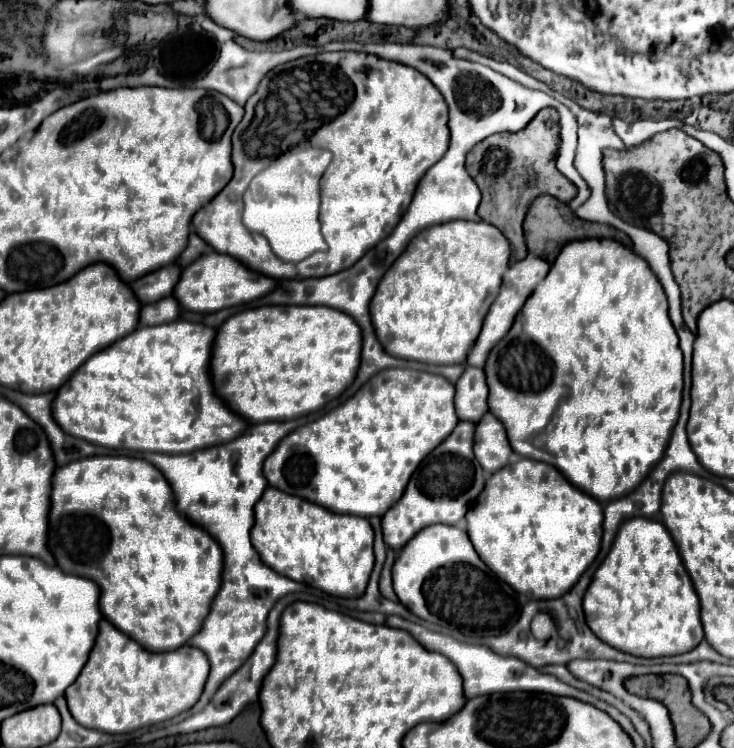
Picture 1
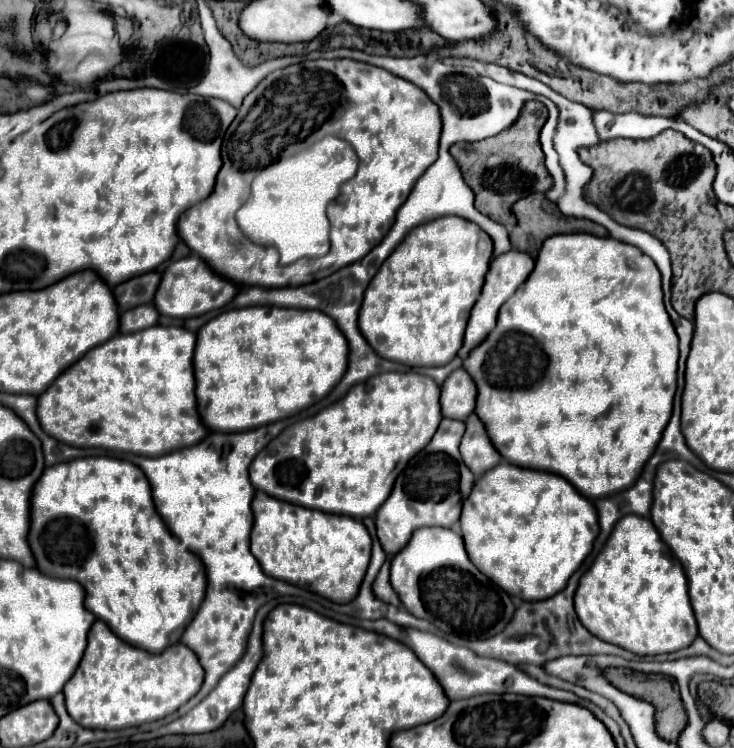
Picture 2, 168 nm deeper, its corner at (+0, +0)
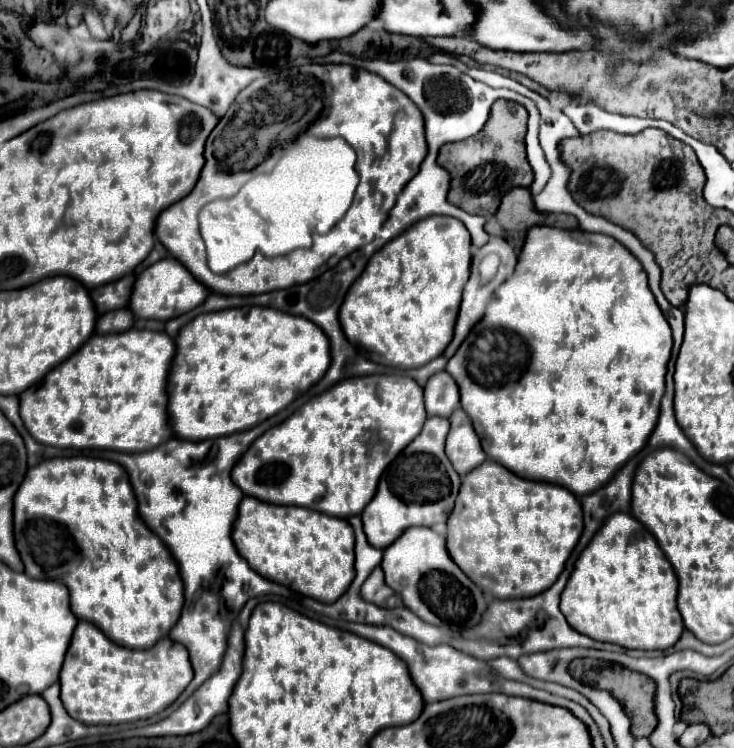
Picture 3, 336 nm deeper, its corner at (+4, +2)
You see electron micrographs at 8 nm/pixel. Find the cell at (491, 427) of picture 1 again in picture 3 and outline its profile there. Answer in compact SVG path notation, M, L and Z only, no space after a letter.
M456 408L448 420L450 432L446 438L446 454L452 466L456 466L456 472L466 476L468 470L474 470L480 466L480 462L486 460L486 454L480 446L480 440L476 438L476 432L472 430L470 418L462 408Z

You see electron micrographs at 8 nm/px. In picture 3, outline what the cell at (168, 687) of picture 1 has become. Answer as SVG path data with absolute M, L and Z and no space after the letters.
M78 622L70 648L66 652L64 666L60 670L60 686L62 686L62 702L66 708L68 702L68 714L84 724L120 724L120 722L132 722L146 716L152 716L160 710L164 710L168 704L172 704L188 686L194 672L190 666L188 650L180 642L172 642L170 638L162 638L156 642L156 646L148 650L132 650L114 644L110 638L104 636L102 630L98 630L90 622Z

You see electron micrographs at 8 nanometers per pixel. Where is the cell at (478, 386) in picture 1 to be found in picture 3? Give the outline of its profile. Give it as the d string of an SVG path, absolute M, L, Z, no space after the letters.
M444 370L432 374L424 386L426 412L448 418L452 410L458 406L458 402L460 402L460 392L456 382L452 382L452 376Z

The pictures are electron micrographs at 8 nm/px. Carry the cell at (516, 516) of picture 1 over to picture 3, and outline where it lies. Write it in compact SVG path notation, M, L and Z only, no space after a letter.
M484 462L462 478L456 506L448 516L446 546L452 560L464 570L464 574L468 574L468 578L472 578L472 582L476 582L476 586L480 586L480 590L484 590L484 594L500 600L524 598L536 596L556 582L582 534L582 528L582 506L572 492L548 482L524 480L498 462Z

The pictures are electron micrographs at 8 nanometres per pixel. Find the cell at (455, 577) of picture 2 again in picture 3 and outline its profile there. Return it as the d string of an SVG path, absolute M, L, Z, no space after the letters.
M430 528L404 530L404 534L384 550L380 566L388 586L402 596L406 608L428 624L452 626L452 630L470 628L480 622L480 616L488 606L482 590L448 556L444 536Z

